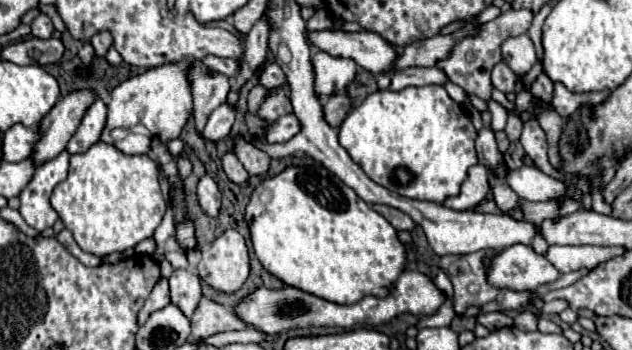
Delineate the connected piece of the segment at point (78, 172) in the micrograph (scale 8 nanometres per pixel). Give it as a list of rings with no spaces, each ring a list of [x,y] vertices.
[[[102,141],[94,143],[86,153],[70,157],[68,177],[54,187],[50,203],[60,215],[64,227],[74,235],[80,249],[98,257],[106,257],[114,251],[122,253],[124,249],[136,247],[140,241],[152,237],[168,209],[158,183],[158,165],[148,155],[126,155],[114,145]]]

